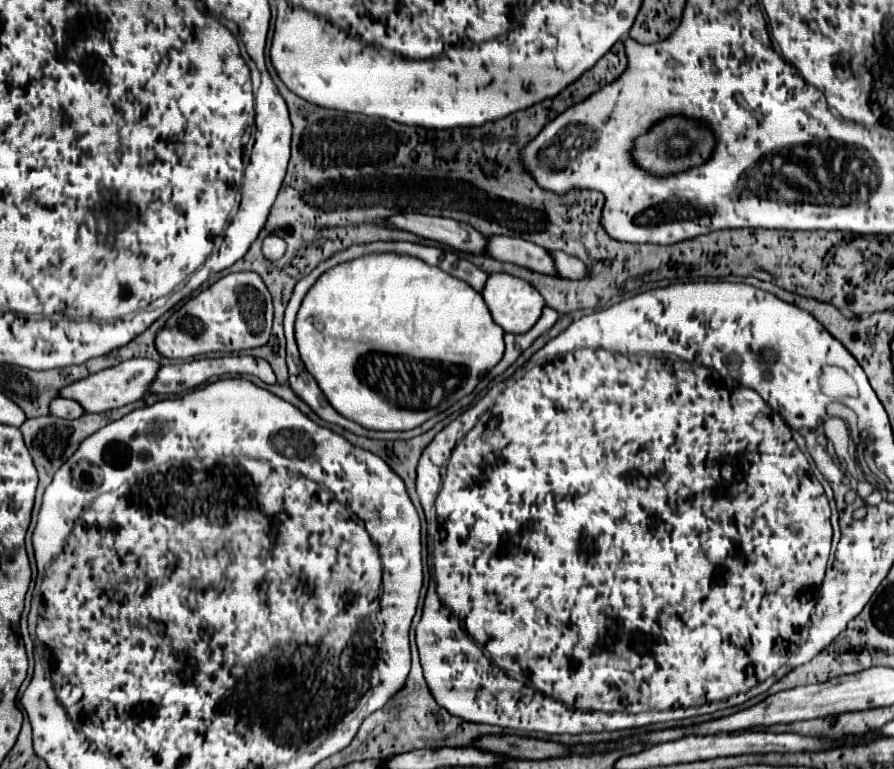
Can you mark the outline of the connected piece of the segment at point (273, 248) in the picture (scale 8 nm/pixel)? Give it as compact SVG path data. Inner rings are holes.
M269 235L263 239L263 257L269 259L269 261L275 261L283 255L283 249L285 249L285 241L275 237L275 235Z

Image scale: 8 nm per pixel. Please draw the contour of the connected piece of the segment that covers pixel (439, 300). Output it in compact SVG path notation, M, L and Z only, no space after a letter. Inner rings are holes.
M369 253L369 255L363 255L359 259L351 259L351 261L345 261L345 263L331 267L307 291L307 295L301 303L301 309L297 313L297 321L295 321L295 339L299 345L301 361L305 363L305 369L315 377L317 385L321 387L321 391L325 393L329 403L343 417L347 417L355 423L361 423L367 429L375 429L375 431L415 429L419 425L423 425L427 419L435 417L437 413L449 409L453 403L457 403L465 395L469 395L477 387L479 379L501 361L503 351L505 351L503 333L505 331L489 315L489 309L487 309L483 297L475 289L471 289L471 285L467 285L465 281L459 281L457 277L443 273L439 267L423 265L423 261L419 261L411 255L405 255L405 253ZM375 355L379 355L379 357L383 355L387 361L393 361L393 363L375 363Z

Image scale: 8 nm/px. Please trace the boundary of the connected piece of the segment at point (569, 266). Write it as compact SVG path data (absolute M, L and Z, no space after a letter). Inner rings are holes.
M549 251L549 253L551 253L551 257L553 257L553 261L557 263L555 267L559 269L557 273L559 273L561 277L579 279L579 277L585 275L585 265L583 265L579 259L575 259L575 257L571 257L571 255L563 253L563 251Z

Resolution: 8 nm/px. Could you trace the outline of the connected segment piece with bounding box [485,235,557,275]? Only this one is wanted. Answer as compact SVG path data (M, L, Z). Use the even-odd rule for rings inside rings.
M491 235L487 239L487 255L499 261L515 263L539 273L557 275L551 257L547 255L547 249L529 243L519 237L505 237L505 235Z

